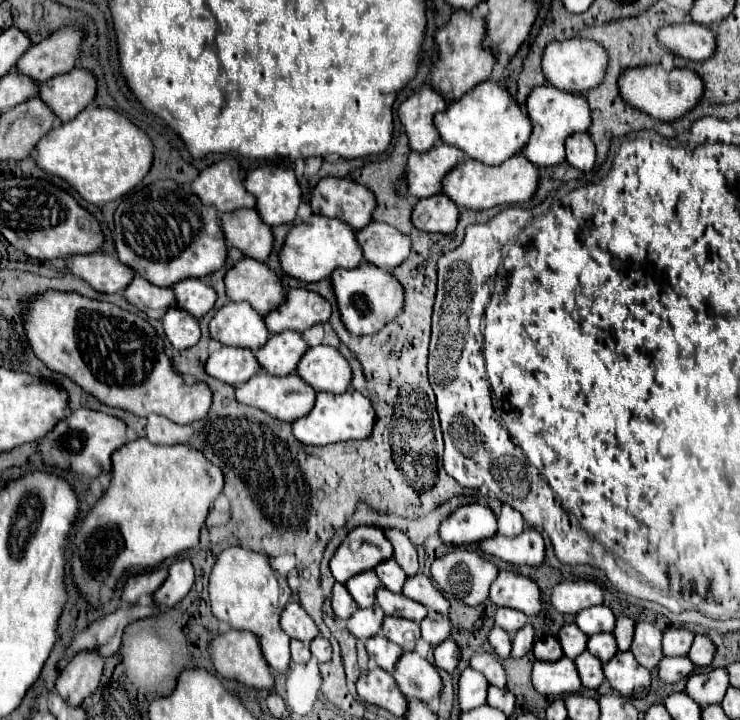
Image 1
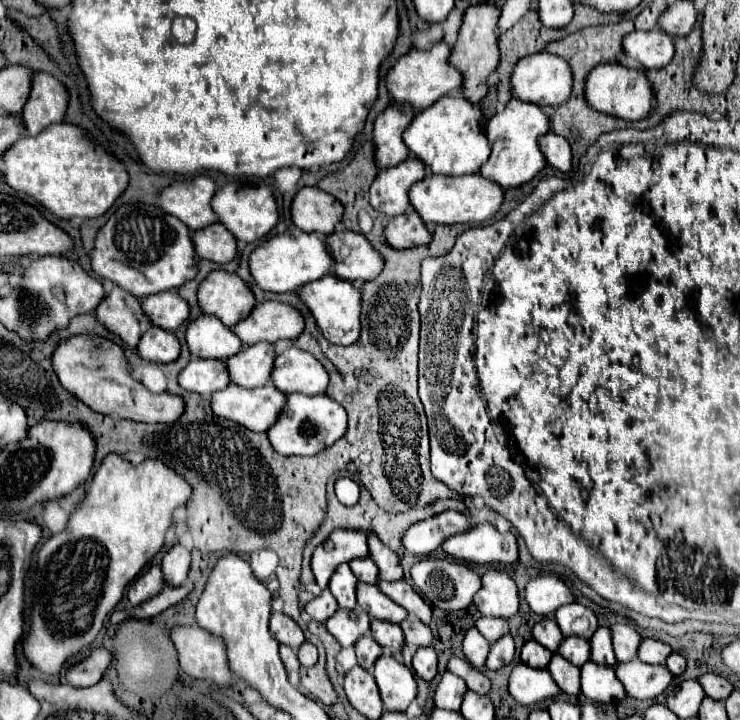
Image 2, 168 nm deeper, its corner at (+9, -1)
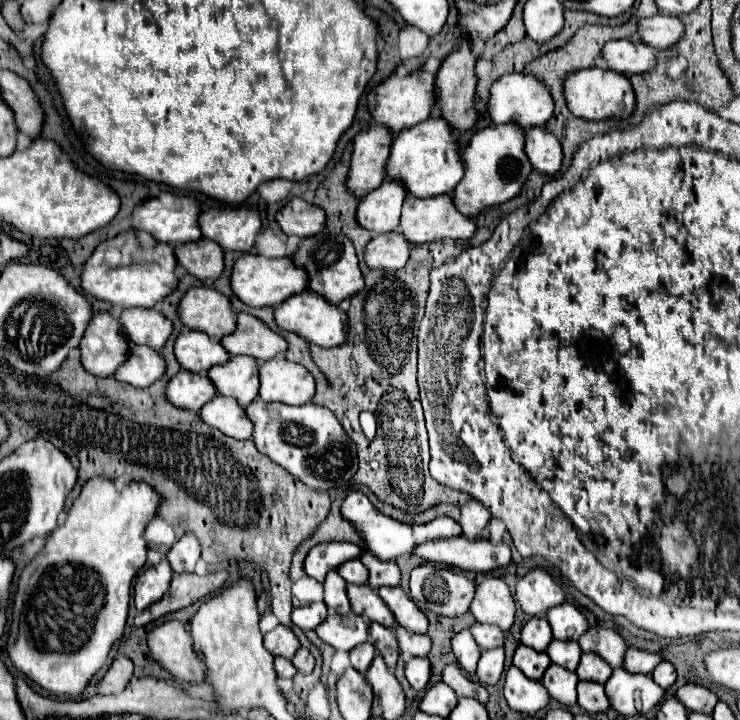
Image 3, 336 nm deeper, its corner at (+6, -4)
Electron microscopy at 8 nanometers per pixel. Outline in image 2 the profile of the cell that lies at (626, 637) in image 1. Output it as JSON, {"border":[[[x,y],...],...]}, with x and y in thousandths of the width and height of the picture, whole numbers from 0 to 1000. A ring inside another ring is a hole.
{"border":[[[809,871],[801,885],[796,888],[796,899],[799,899],[799,918],[807,924],[831,924],[831,910],[828,910],[828,899],[826,899],[826,885],[823,885],[823,874],[820,871]]]}

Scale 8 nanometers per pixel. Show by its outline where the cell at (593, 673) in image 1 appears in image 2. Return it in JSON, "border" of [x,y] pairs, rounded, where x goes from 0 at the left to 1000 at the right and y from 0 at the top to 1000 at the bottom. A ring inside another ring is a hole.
{"border":[[[753,907],[747,910],[745,921],[739,924],[747,946],[753,949],[753,954],[766,963],[766,965],[782,965],[782,926],[772,924],[769,918],[764,918],[761,913],[755,913]]]}

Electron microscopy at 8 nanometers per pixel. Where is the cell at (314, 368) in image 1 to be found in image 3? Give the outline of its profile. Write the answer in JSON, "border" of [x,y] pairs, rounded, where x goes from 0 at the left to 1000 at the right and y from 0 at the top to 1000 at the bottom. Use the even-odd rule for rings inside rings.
{"border":[[[384,494],[351,506],[351,550],[357,558],[414,561],[427,547],[427,531],[416,511]]]}

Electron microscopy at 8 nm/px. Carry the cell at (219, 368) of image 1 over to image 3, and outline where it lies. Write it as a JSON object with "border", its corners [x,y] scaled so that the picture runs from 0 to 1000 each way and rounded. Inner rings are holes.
{"border":[[[243,514],[224,536],[227,556],[241,567],[254,569],[270,569],[281,556],[292,550],[292,542],[286,539],[281,522],[268,517]]]}

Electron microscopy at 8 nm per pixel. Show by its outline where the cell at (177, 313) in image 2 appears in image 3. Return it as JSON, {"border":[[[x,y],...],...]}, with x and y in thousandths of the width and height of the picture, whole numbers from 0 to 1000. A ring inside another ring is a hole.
{"border":[[[173,428],[173,431],[165,431],[162,433],[162,453],[165,453],[168,467],[178,478],[200,478],[211,486],[216,486],[224,478],[227,467],[232,464],[232,447],[211,428]]]}

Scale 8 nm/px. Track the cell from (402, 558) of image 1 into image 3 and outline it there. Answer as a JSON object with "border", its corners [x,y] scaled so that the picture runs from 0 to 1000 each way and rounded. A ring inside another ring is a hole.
{"border":[[[492,767],[486,778],[500,792],[497,811],[503,819],[511,819],[514,814],[541,811],[541,789],[532,778],[514,778],[514,775],[505,775],[500,767]]]}

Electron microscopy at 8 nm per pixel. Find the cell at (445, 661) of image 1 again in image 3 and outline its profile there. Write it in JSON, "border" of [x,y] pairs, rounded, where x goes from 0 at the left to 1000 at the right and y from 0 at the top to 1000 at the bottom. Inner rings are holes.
{"border":[[[559,911],[559,914],[554,914],[554,917],[549,919],[549,942],[551,942],[554,953],[557,953],[562,961],[568,961],[568,958],[573,958],[573,956],[578,953],[581,936],[584,936],[584,931],[581,931],[578,914],[562,914],[562,911]]]}

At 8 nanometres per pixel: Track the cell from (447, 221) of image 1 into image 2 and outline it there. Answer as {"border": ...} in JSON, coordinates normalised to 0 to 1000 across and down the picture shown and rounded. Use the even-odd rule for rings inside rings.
{"border":[[[558,293],[526,304],[518,329],[520,338],[531,346],[553,346],[564,340],[577,340],[582,335],[582,324],[574,313],[569,313],[569,301],[564,301],[564,296]]]}

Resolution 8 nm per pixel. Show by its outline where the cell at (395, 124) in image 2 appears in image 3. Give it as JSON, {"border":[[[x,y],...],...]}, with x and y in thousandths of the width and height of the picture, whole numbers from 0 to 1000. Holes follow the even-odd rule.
{"border":[[[505,172],[478,192],[476,231],[470,242],[470,261],[481,272],[495,272],[519,253],[519,228],[530,203],[530,183],[519,172]]]}

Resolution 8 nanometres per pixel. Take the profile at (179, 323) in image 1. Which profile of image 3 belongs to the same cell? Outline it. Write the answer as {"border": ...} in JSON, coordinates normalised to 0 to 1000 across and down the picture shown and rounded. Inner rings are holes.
{"border":[[[189,481],[189,483],[176,483],[173,500],[157,514],[154,522],[162,531],[178,533],[184,539],[197,539],[208,528],[222,522],[222,517],[224,517],[222,494],[216,494],[216,489],[211,489],[208,483]]]}

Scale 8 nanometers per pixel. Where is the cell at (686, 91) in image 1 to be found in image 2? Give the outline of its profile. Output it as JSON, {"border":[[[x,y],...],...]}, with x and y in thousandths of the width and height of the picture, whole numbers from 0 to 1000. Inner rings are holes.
{"border":[[[836,88],[807,90],[796,99],[791,110],[791,140],[809,157],[836,163],[845,168],[864,168],[877,160],[877,146],[882,146],[882,132],[877,129],[877,113],[872,113],[872,99],[847,96]]]}

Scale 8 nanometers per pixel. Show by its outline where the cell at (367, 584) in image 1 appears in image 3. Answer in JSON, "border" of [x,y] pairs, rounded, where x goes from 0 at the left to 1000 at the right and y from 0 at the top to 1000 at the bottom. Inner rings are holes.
{"border":[[[449,792],[438,806],[438,836],[454,853],[473,853],[476,850],[476,844],[470,839],[468,814],[470,814],[468,806],[454,792]]]}

